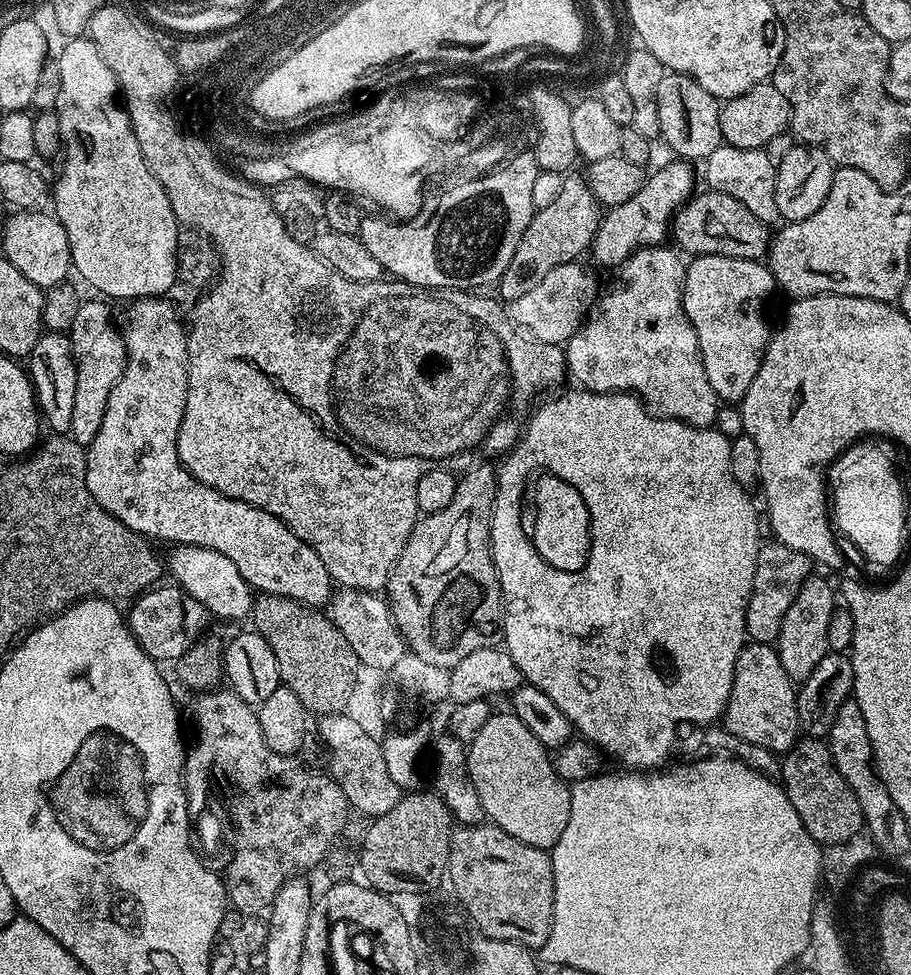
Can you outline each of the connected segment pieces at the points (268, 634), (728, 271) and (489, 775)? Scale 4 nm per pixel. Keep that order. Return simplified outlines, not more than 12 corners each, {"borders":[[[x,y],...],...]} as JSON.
{"borders":[[[252,601],[254,631],[302,706],[343,712],[358,654],[323,611]],[[689,259],[684,309],[721,401],[768,349],[767,263]],[[511,711],[467,745],[485,817],[552,849],[570,788]]]}

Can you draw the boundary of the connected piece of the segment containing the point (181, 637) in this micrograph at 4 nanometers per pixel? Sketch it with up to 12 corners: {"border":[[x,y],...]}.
{"border":[[153,586],[126,619],[150,659],[175,662],[210,614],[179,586]]}

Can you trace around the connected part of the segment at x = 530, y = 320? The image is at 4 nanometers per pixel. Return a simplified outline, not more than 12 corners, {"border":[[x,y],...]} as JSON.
{"border":[[580,262],[509,303],[523,336],[563,345],[597,299]]}

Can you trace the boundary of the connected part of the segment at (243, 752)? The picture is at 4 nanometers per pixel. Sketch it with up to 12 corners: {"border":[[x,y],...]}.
{"border":[[201,691],[186,768],[236,820],[227,903],[263,913],[344,819],[268,752],[257,709]]}

